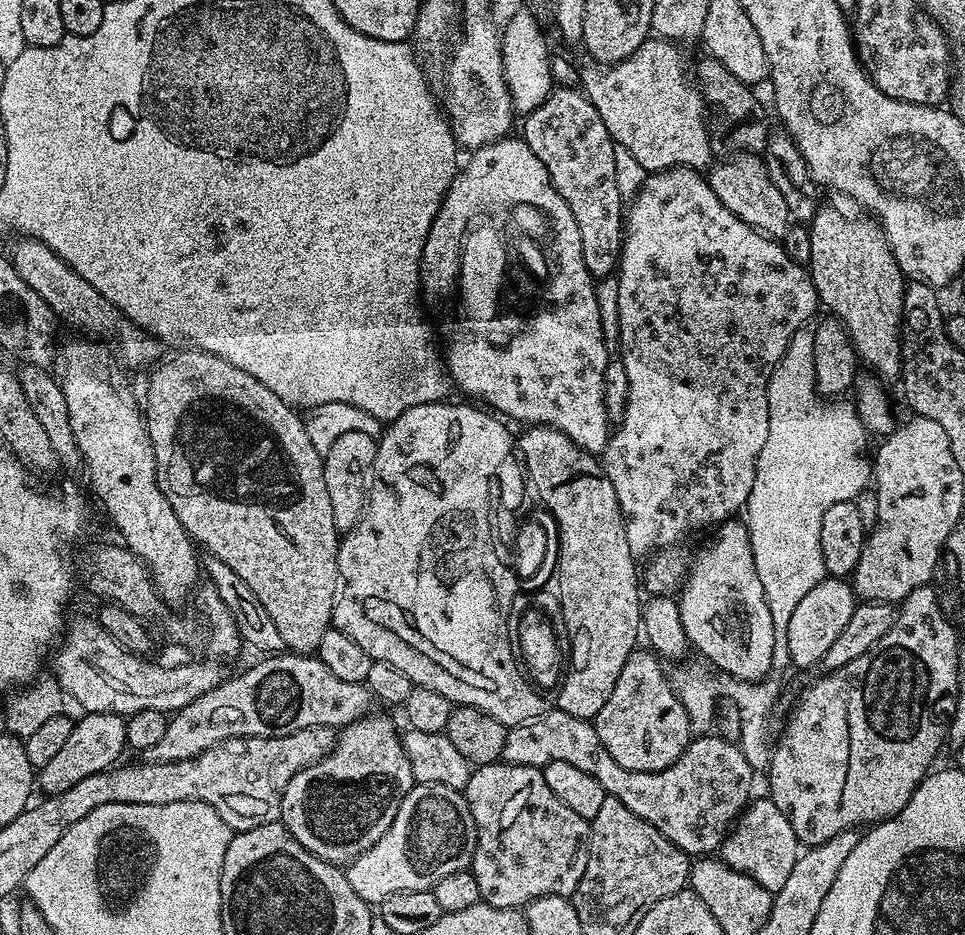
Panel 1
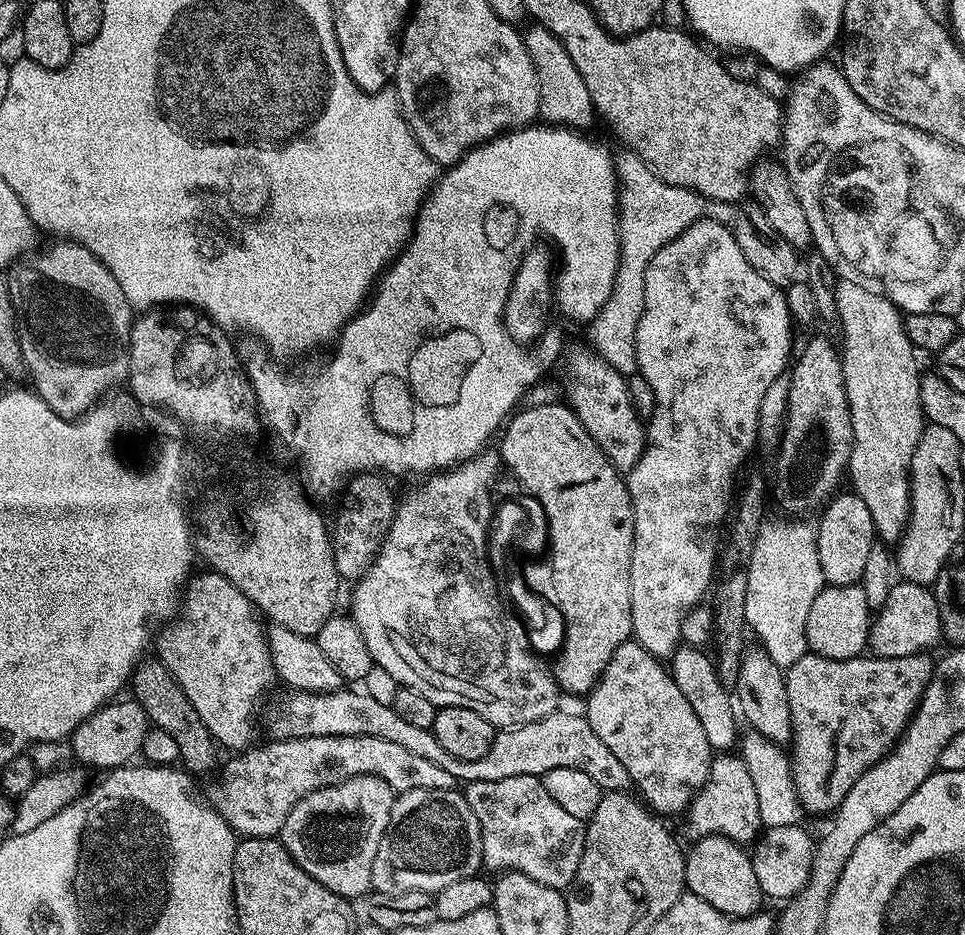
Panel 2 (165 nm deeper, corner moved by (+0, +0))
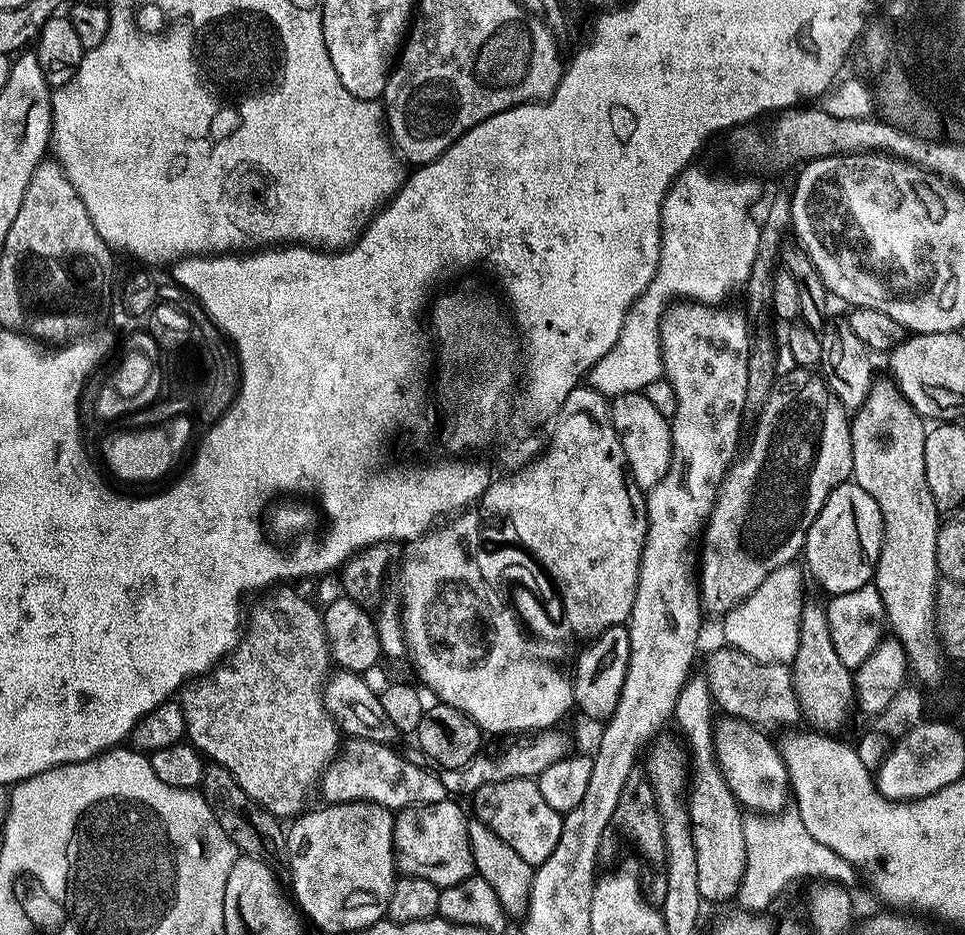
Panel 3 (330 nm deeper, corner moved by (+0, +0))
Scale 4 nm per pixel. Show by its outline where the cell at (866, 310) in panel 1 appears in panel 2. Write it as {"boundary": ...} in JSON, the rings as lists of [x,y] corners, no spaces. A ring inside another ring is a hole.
{"boundary":[[[852,280],[836,284],[836,301],[840,315],[839,331],[844,332],[842,363],[844,385],[852,423],[852,449],[848,459],[847,475],[852,475],[851,491],[870,510],[870,518],[876,527],[877,537],[888,546],[895,545],[908,525],[908,512],[912,508],[910,469],[914,450],[926,427],[924,407],[920,405],[922,371],[916,365],[917,349],[913,348],[904,329],[904,316],[888,297],[879,291],[867,292]]]}

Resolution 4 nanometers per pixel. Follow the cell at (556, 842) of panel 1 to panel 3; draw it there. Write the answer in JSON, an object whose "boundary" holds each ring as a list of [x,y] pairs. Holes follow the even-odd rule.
{"boundary":[[[514,778],[503,780],[497,784],[482,786],[470,797],[475,819],[482,821],[502,842],[507,842],[516,853],[522,857],[522,862],[539,866],[546,862],[558,840],[562,838],[564,816],[546,798],[542,798],[542,790],[538,790],[536,780],[529,778]]]}

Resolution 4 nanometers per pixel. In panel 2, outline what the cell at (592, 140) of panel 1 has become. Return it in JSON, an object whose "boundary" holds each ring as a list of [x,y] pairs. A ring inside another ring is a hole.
{"boundary":[[[532,22],[528,29],[523,29],[524,45],[538,70],[540,82],[539,119],[552,126],[563,126],[573,130],[588,130],[594,117],[590,90],[578,74],[578,66],[570,59],[566,46],[540,22]]]}

